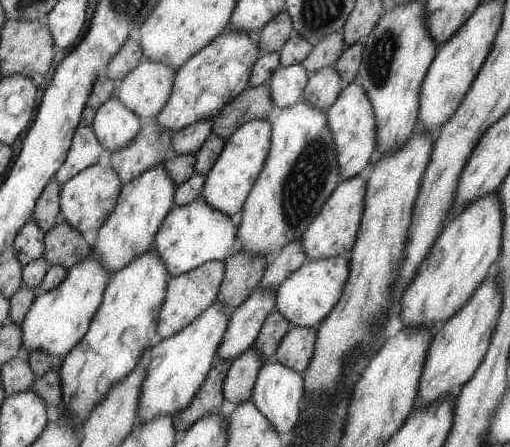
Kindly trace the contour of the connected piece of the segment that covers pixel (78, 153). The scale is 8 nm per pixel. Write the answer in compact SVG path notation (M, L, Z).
M81 124L75 132L72 148L68 153L65 163L54 177L55 181L63 187L70 179L81 173L89 166L99 163L104 146L101 145L92 126Z

